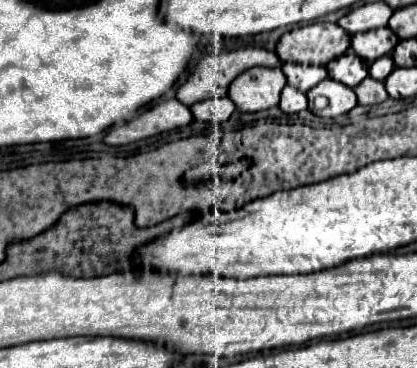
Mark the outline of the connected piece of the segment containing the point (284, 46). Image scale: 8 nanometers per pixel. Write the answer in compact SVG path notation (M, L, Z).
M311 23L285 33L277 43L281 63L327 65L349 49L349 33L337 23Z

